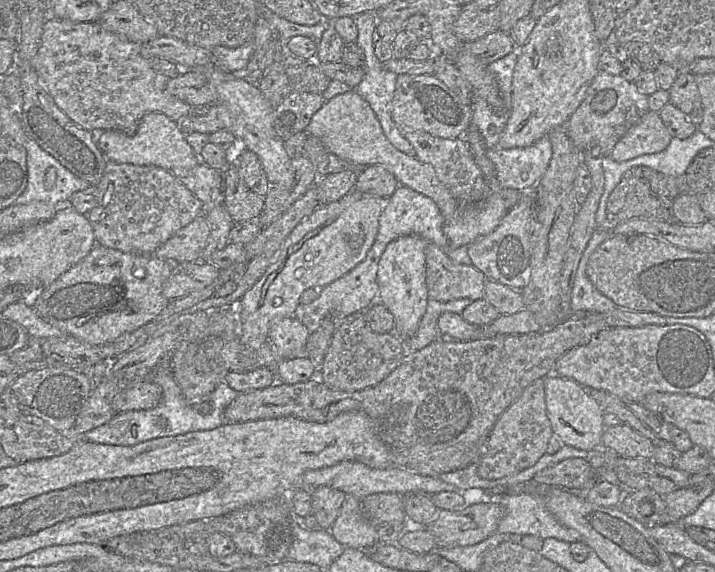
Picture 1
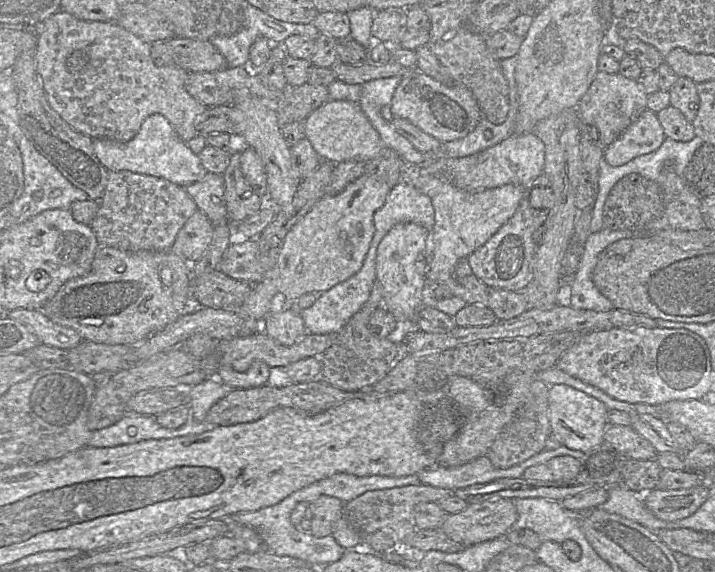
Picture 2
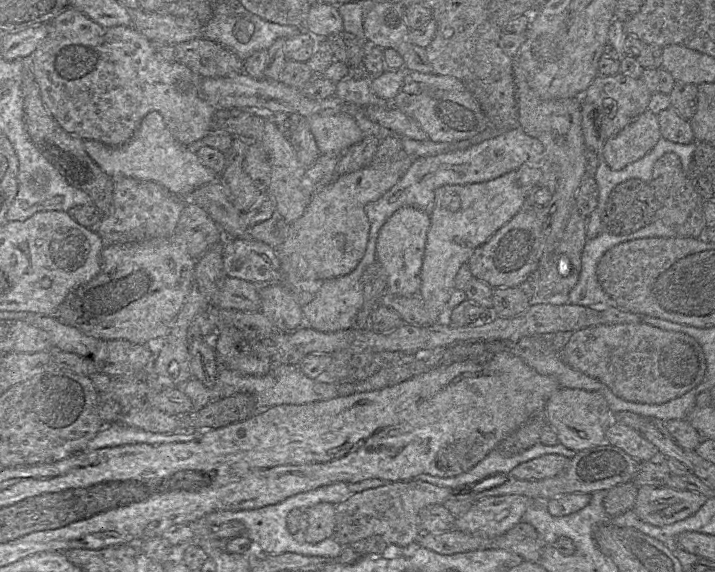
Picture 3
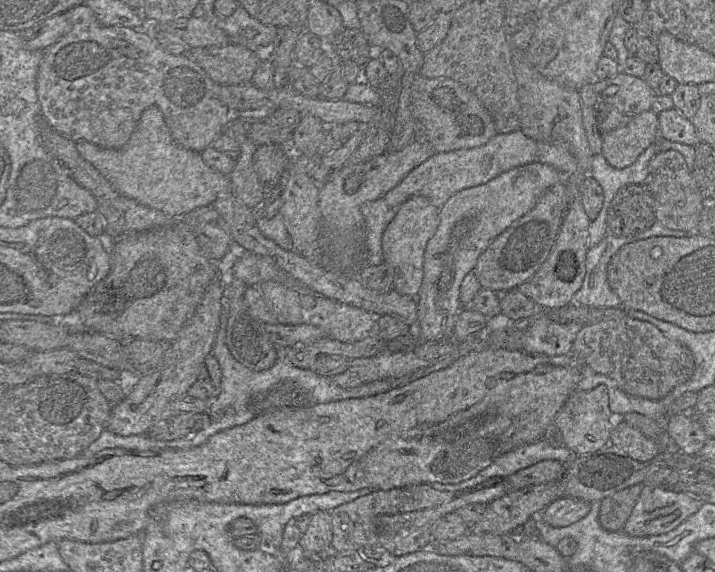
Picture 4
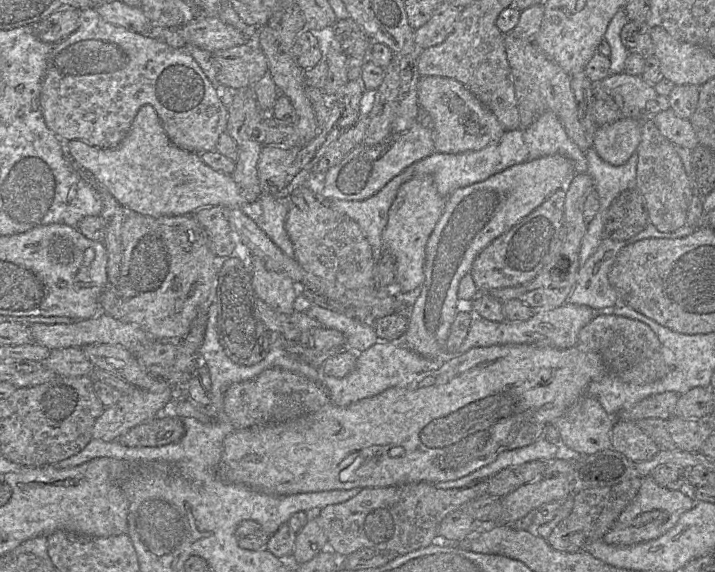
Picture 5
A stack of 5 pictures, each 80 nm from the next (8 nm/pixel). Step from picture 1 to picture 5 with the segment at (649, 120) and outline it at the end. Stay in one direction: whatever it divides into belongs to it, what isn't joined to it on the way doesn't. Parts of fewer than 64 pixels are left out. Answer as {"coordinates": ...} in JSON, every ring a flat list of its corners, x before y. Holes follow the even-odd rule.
{"coordinates":[[626,117,597,127,592,147,605,162,621,166,637,150,641,141,642,123,641,118]]}

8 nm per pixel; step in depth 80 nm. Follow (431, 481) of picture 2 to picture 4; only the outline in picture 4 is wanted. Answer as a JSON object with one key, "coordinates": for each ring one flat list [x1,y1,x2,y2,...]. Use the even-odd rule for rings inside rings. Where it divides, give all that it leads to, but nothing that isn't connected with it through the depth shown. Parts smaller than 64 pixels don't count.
{"coordinates":[[542,440,512,449,497,457,488,467,458,484,425,483,438,491,455,492,477,485,490,478,505,478,543,460,557,460,567,464,573,459,568,448,552,447]]}

